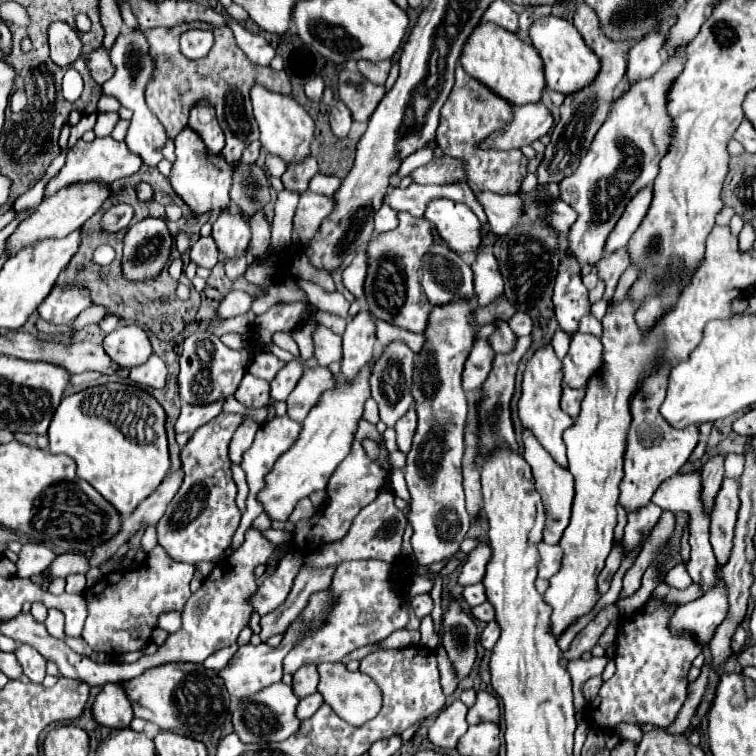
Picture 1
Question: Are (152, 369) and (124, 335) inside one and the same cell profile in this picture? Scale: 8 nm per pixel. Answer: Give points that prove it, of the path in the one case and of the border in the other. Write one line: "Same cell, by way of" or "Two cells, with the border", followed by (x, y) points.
Two cells, with the border (130, 369), (134, 368), (135, 366), (140, 366), (142, 363), (147, 362), (147, 360), (149, 360), (149, 358), (151, 357), (151, 354), (154, 353)

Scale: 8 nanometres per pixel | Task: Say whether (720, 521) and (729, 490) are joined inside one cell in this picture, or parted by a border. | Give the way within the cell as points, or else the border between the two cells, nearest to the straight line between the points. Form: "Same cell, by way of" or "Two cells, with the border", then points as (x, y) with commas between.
Same cell, by way of (721, 497)

